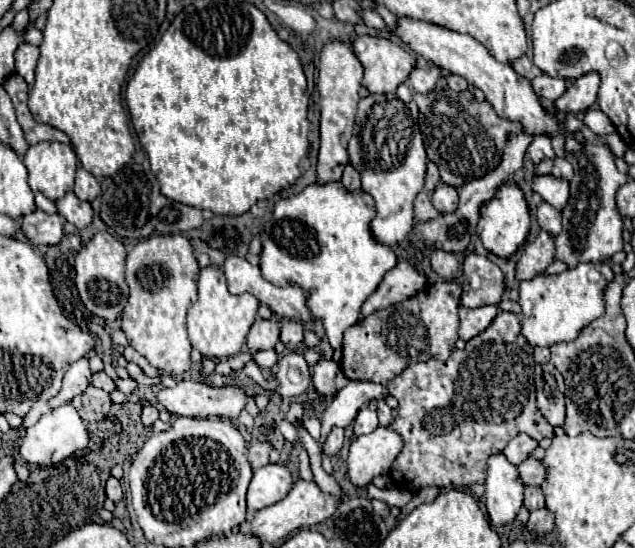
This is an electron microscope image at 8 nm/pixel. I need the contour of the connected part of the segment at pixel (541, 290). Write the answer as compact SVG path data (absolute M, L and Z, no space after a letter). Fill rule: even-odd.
M582 263L576 269L566 269L560 275L538 275L532 281L520 283L520 321L522 333L532 347L550 347L556 343L574 341L578 333L604 313L604 289L614 279L610 265Z

